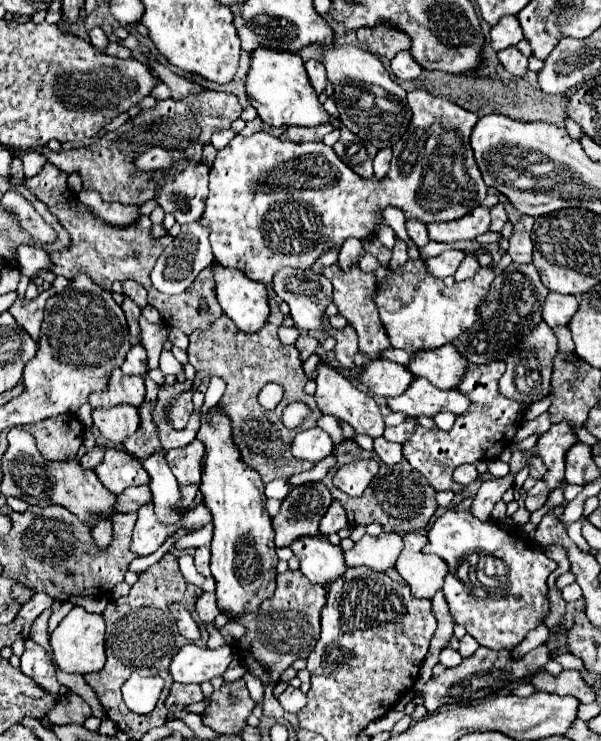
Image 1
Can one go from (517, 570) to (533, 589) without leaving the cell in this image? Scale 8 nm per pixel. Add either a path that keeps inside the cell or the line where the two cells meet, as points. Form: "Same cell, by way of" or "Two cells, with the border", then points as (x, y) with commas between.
Same cell, by way of (524, 583)

